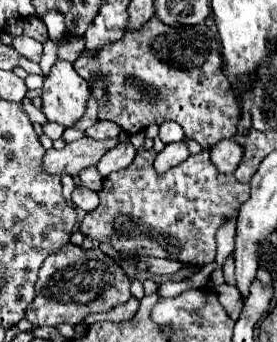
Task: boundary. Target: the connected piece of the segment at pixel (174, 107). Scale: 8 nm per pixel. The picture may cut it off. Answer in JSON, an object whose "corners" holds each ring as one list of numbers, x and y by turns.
{"corners":[[152,17,118,43,100,47,98,59,96,51,84,49,74,61,74,69,90,81,90,67,92,71,102,71,108,81,108,103,98,111,98,119,114,121,128,135,140,133,150,125,176,121,186,137,210,149,222,139,232,139,238,131,240,107,228,77,222,73,220,43,204,23,170,27]]}

